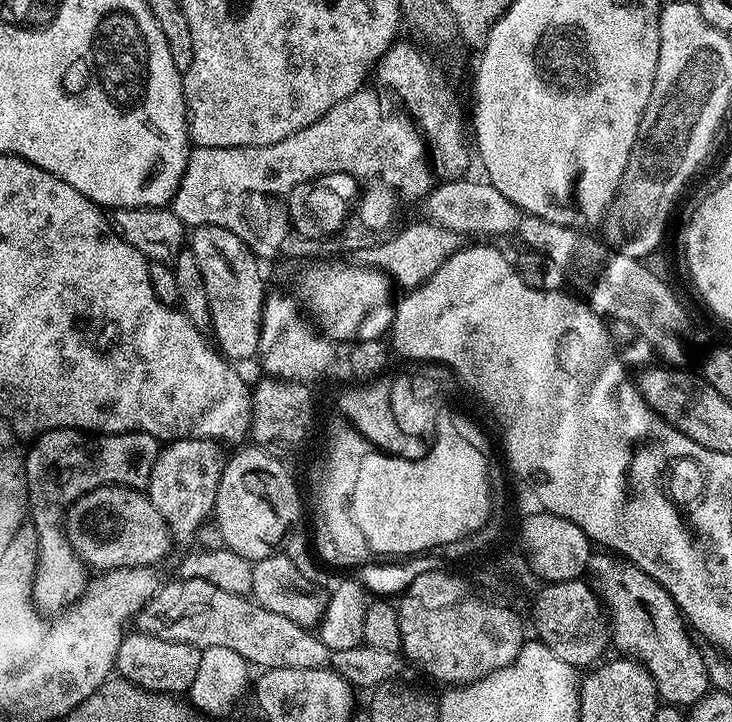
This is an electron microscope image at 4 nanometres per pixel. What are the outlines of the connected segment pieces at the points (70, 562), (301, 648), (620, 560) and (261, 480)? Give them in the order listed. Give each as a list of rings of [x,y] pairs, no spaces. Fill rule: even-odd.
[[[67,428],[43,432],[31,444],[32,449],[23,457],[24,483],[28,485],[30,520],[40,535],[36,577],[32,583],[32,603],[41,613],[59,614],[82,599],[90,583],[89,569],[68,541],[66,516],[62,511],[66,502],[82,498],[90,490],[105,488],[108,484],[147,489],[162,444],[145,432],[85,434]]]
[[[179,579],[163,583],[150,602],[134,618],[137,631],[148,636],[194,645],[203,650],[222,647],[236,654],[259,669],[269,668],[325,668],[336,658],[332,648],[326,646],[309,629],[298,626],[282,614],[266,610],[251,597],[230,594],[201,579]],[[176,611],[184,611],[176,618]]]
[[[608,550],[593,555],[588,572],[604,608],[610,613],[611,643],[620,651],[617,653],[643,664],[653,676],[659,699],[665,705],[698,703],[710,691],[706,662],[703,651],[696,649],[693,633],[671,594],[639,566]]]
[[[259,446],[240,448],[231,457],[225,459],[222,478],[218,482],[214,521],[220,531],[223,547],[230,549],[234,554],[242,554],[242,558],[253,562],[273,555],[276,548],[285,543],[286,537],[293,531],[296,519],[300,516],[300,492],[296,489],[296,480],[288,473],[279,455]]]

